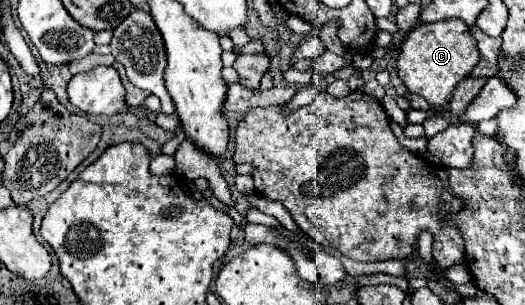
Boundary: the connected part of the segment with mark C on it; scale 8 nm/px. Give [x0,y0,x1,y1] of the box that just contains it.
[397,19,479,107]

